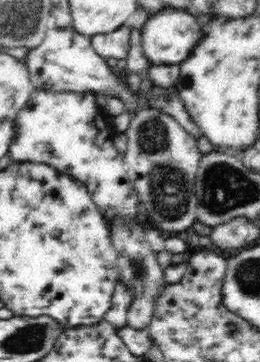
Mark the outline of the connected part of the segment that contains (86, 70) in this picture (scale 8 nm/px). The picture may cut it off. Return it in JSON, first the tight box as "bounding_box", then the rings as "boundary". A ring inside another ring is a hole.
{"bounding_box":[24,28,151,115],"boundary":[[[51,28],[43,42],[32,48],[24,60],[31,73],[34,88],[63,89],[103,94],[118,100],[124,112],[135,115],[145,100],[145,106],[151,102],[148,94],[145,96],[141,90],[133,90],[127,81],[126,73],[119,73],[116,68],[107,64],[107,59],[100,56],[91,46],[90,36],[79,34],[73,28]]]}

